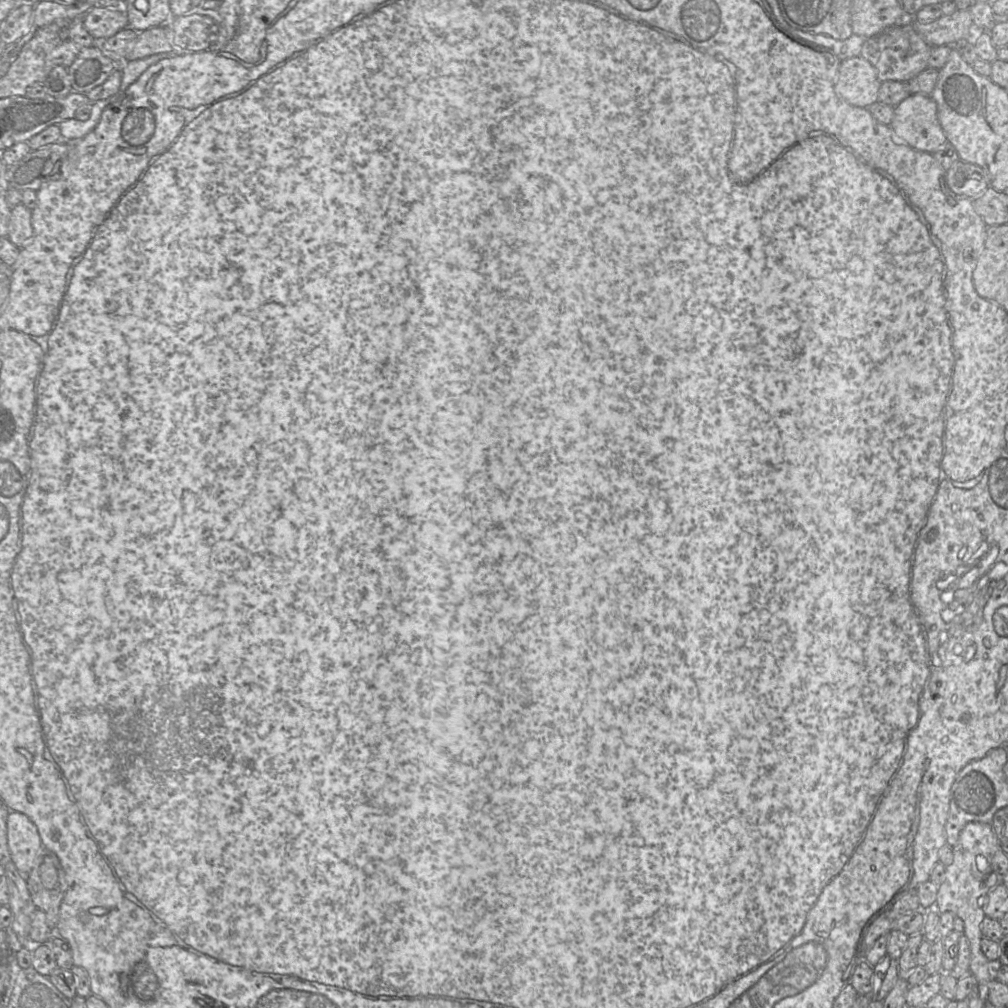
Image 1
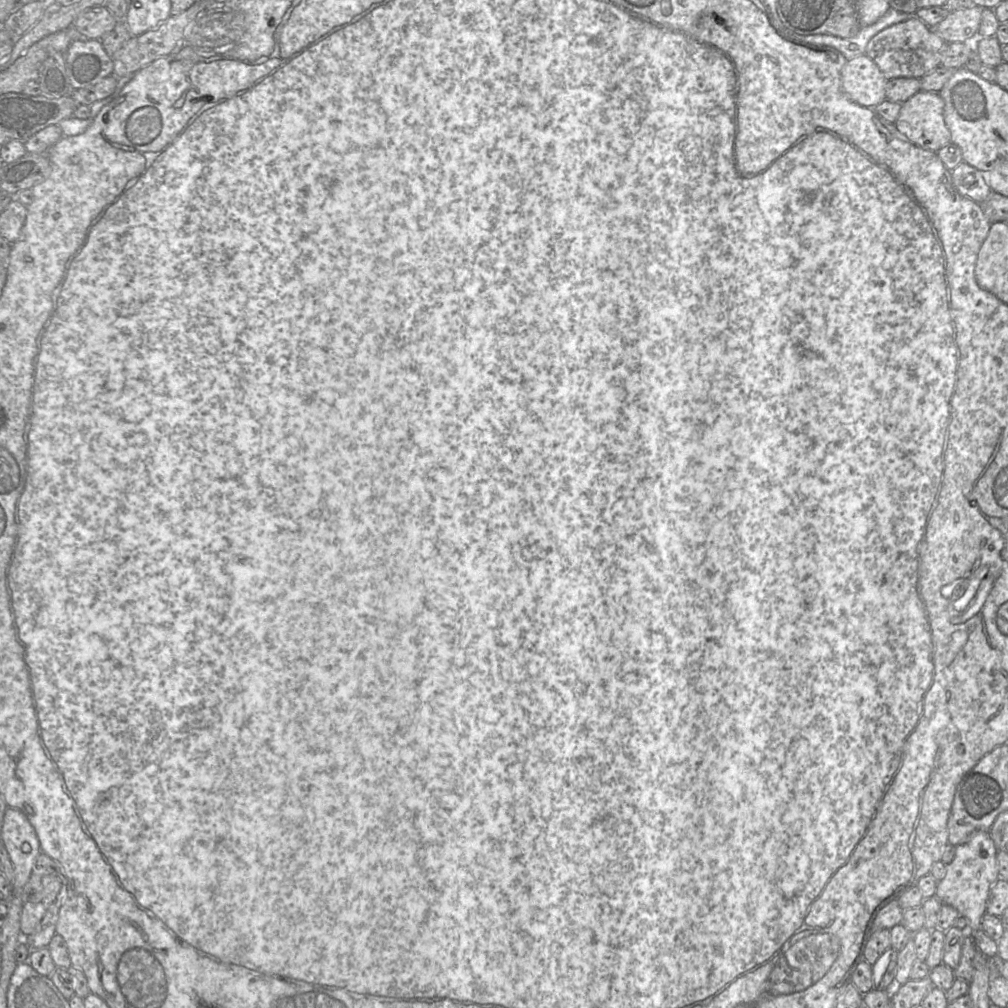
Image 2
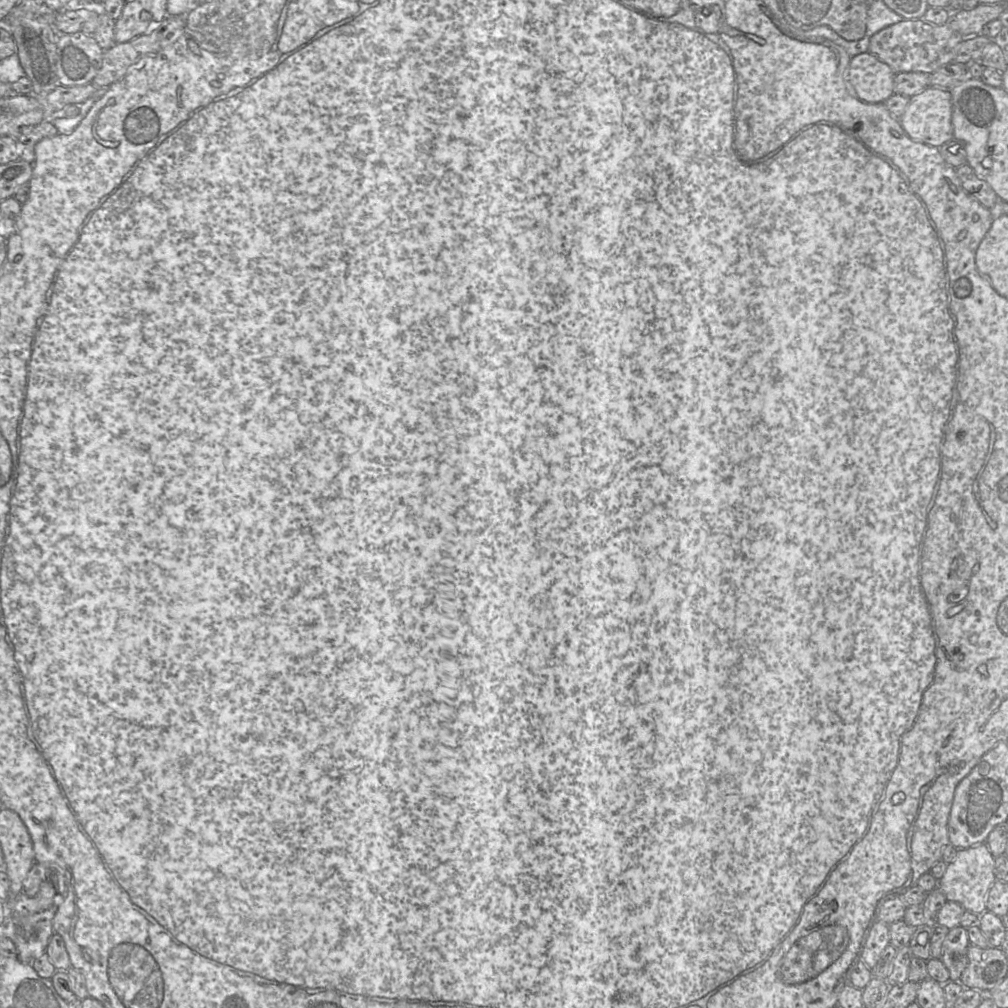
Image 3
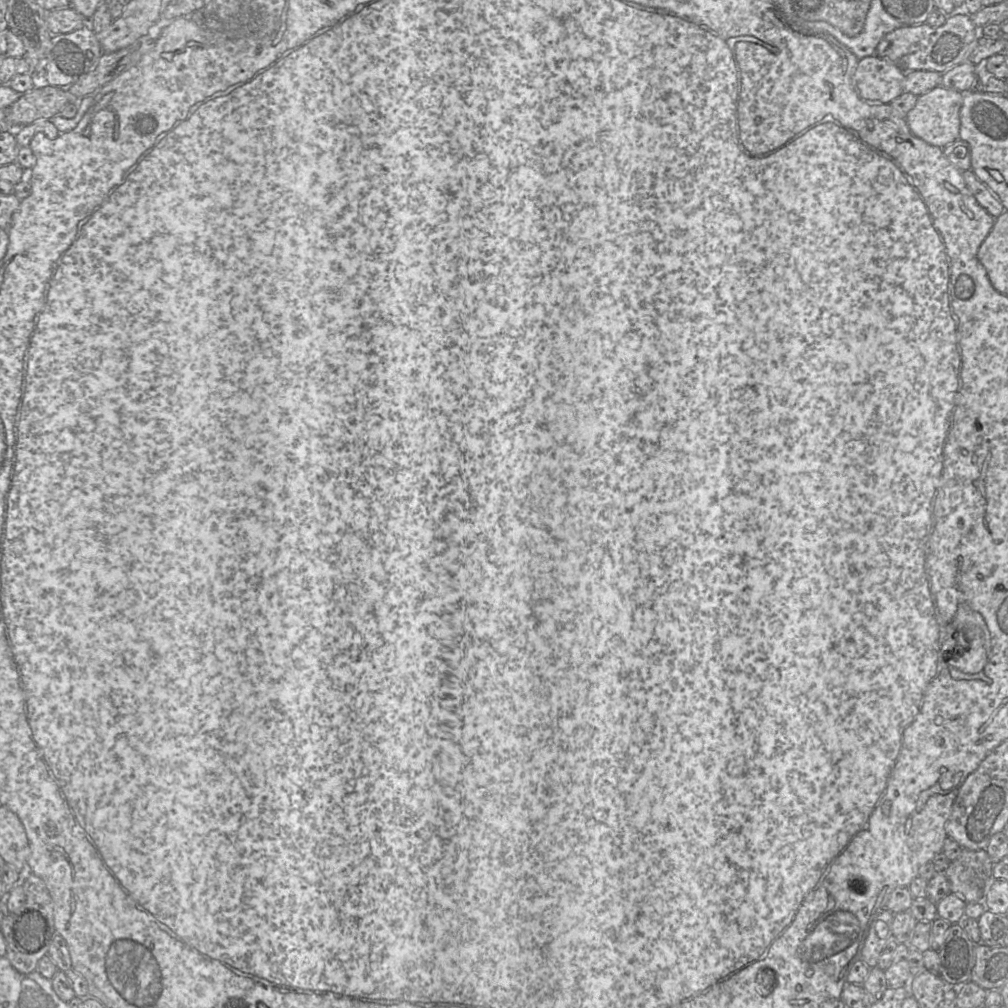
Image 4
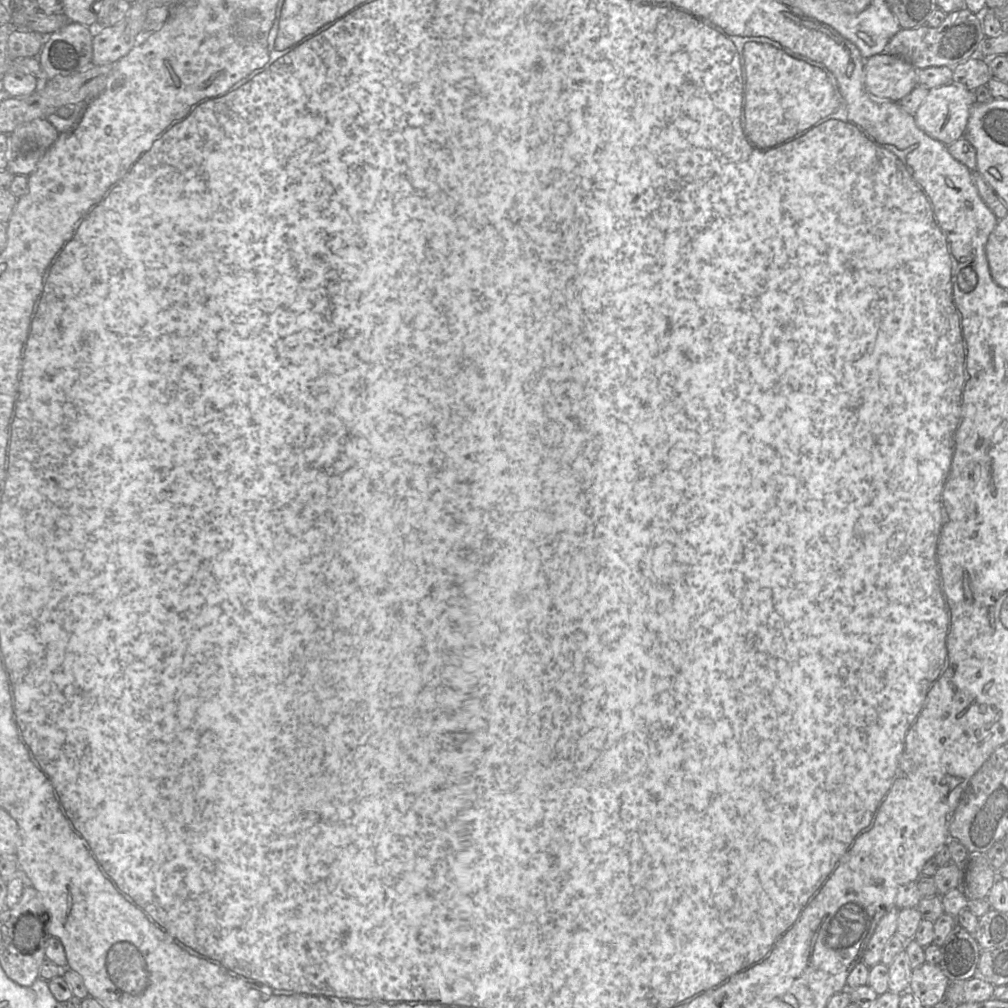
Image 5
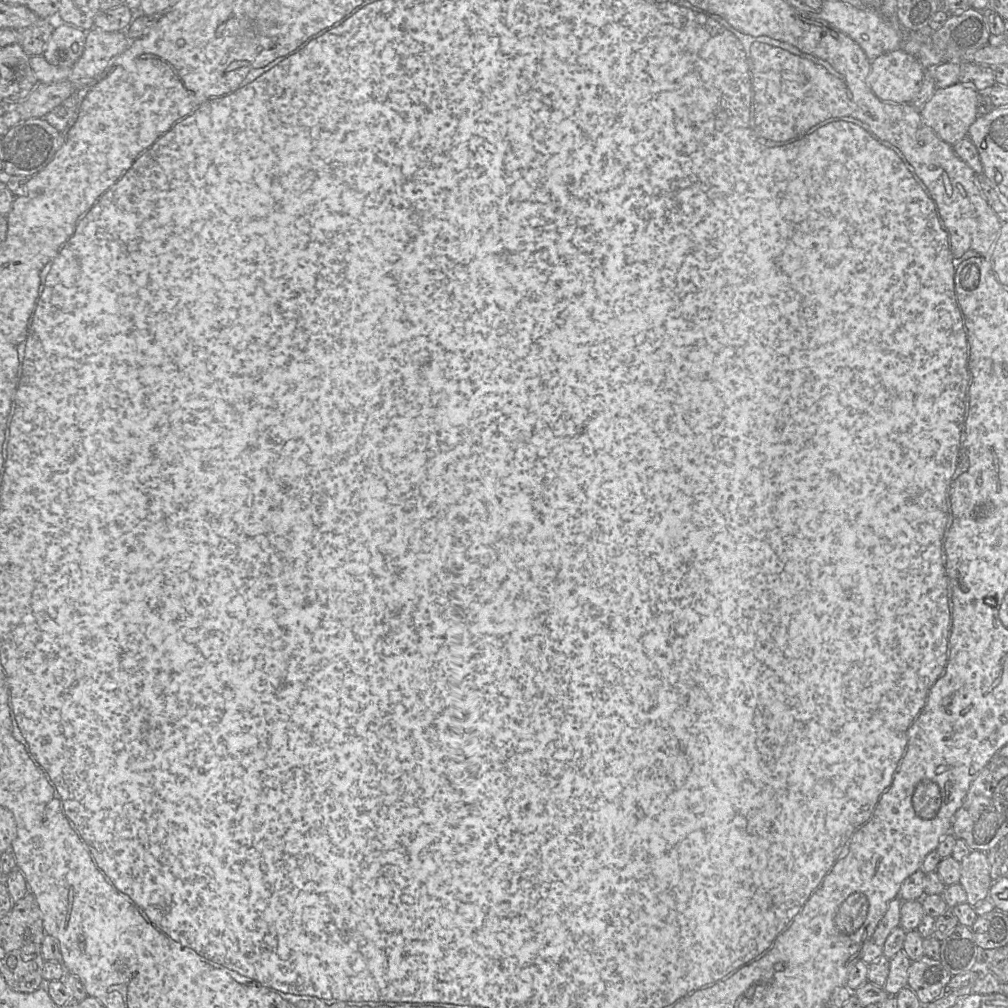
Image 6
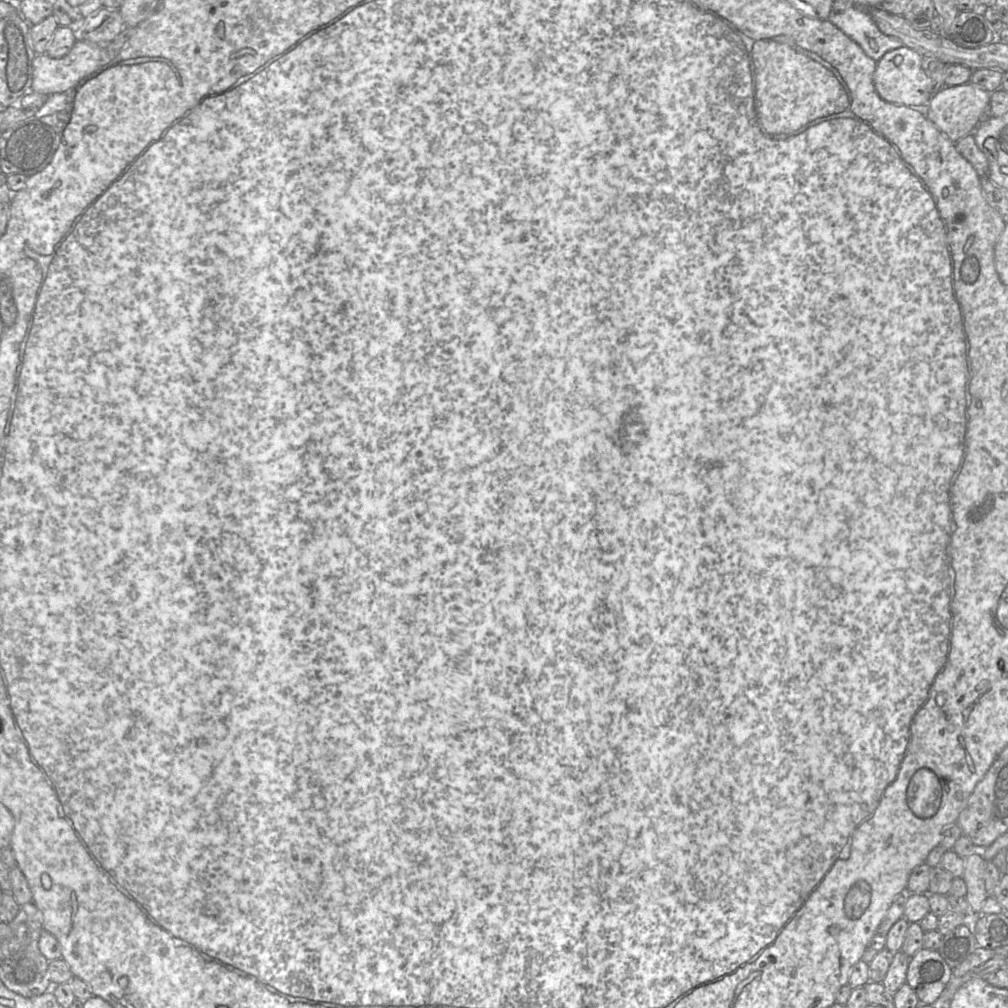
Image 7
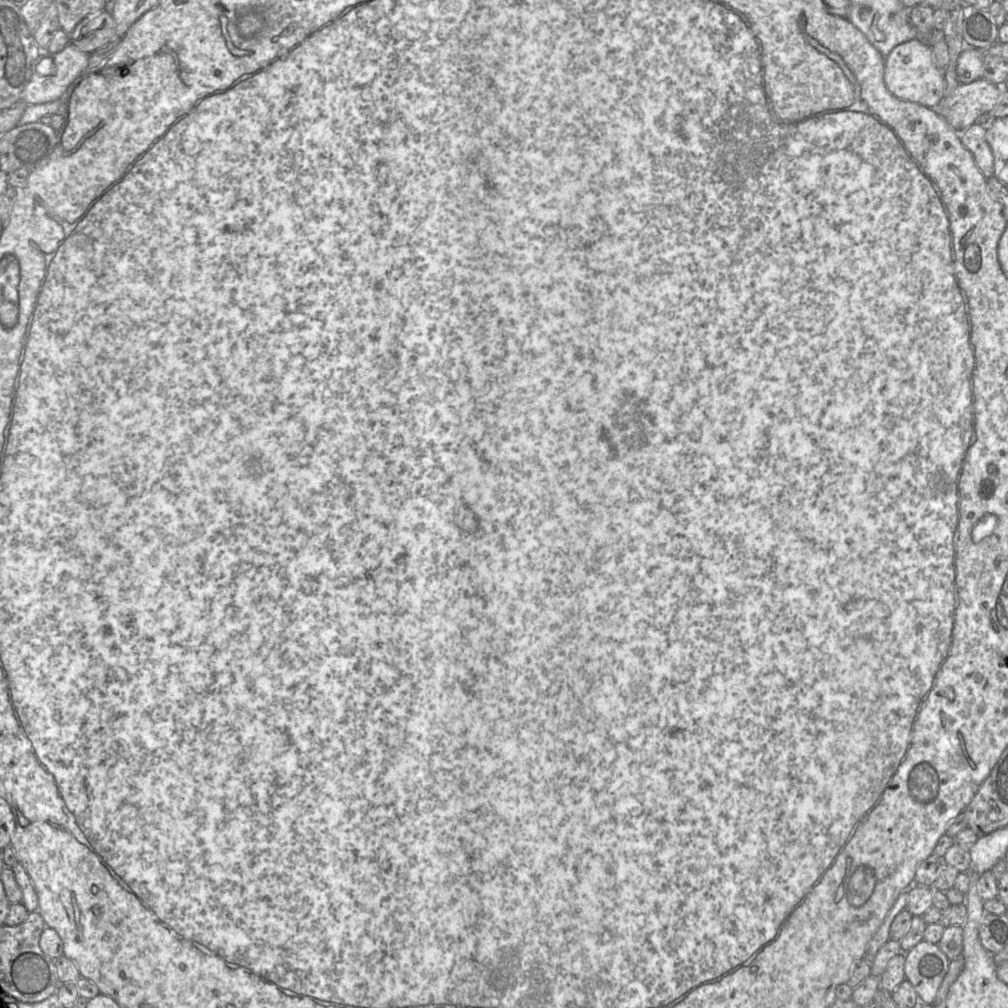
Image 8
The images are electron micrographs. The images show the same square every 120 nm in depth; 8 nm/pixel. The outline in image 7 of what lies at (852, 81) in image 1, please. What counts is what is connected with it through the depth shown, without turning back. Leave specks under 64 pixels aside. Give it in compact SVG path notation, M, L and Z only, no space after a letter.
M905 45L886 52L877 61L873 82L882 99L910 107L924 108L934 94L933 82L924 70L924 57Z

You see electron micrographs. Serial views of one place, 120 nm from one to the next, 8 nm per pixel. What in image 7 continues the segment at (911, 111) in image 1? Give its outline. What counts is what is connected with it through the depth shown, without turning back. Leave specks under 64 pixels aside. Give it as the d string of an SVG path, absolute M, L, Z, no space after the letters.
M971 82L944 86L931 96L922 109L925 109L928 119L956 143L974 132L980 115L990 106L990 94Z

